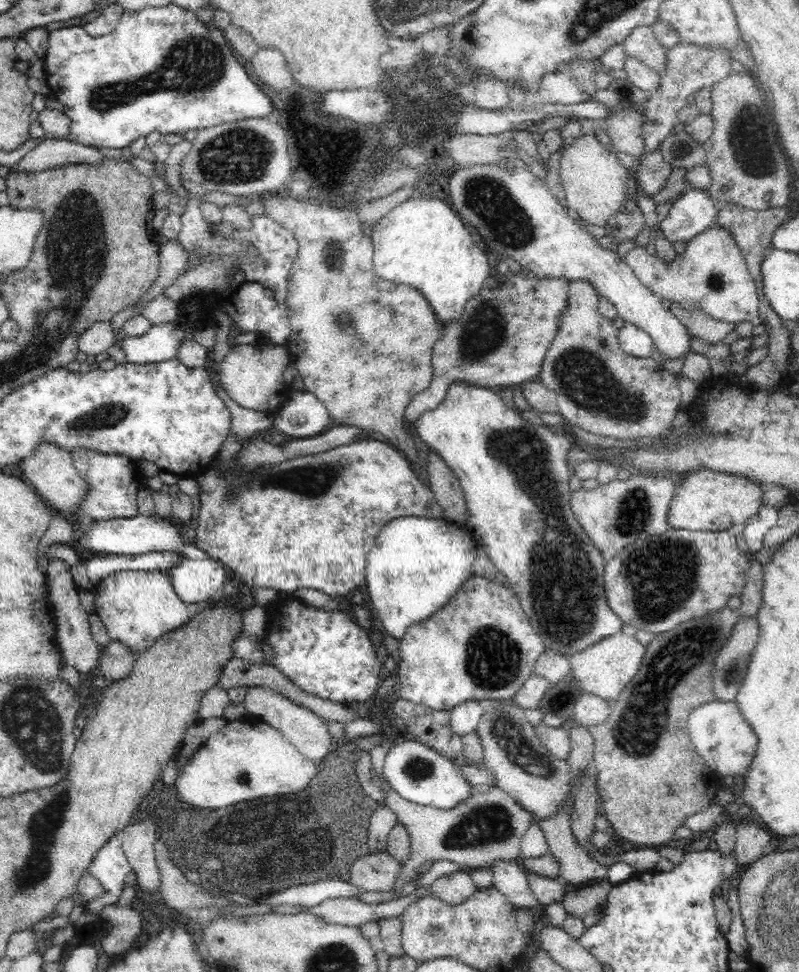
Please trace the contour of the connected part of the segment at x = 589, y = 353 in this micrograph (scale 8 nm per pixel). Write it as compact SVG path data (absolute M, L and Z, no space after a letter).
M585 280L567 286L566 307L557 318L559 328L547 348L538 377L542 386L556 393L559 412L571 424L598 436L615 439L655 438L665 433L679 409L680 391L677 374L663 368L662 362L650 358L638 359L620 348L619 328L599 312L599 297Z

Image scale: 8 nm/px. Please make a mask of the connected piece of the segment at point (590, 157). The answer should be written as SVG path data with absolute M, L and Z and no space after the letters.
M592 135L579 138L571 145L562 145L564 156L560 162L560 184L565 192L567 208L574 208L583 220L591 226L606 226L616 214L626 212L628 196L628 173L616 155L608 153Z

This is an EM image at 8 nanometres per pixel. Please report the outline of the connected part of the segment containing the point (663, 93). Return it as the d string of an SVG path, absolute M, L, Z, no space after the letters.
M682 44L666 49L665 66L657 72L660 78L659 88L646 94L646 102L642 112L641 129L644 143L647 146L645 153L658 148L666 135L678 125L677 112L687 104L686 98L688 96L699 91L710 90L718 82L725 80L732 74L731 60L730 53L724 53L724 51L708 51L708 49Z

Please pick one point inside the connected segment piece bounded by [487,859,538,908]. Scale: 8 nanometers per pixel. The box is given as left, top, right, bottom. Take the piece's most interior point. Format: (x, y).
(508, 877)

